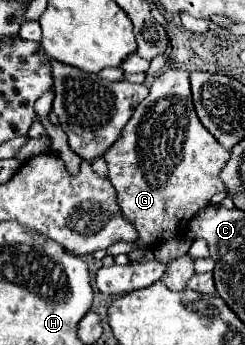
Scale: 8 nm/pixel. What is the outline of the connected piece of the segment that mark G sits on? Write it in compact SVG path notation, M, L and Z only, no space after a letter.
M165 70L149 88L149 96L135 108L135 114L127 122L121 138L105 152L105 162L109 166L109 182L117 190L117 204L123 216L135 224L139 232L137 242L165 242L179 238L185 232L187 222L211 202L211 196L225 192L225 184L219 180L219 172L229 160L229 152L205 130L199 122L193 102L187 70Z

